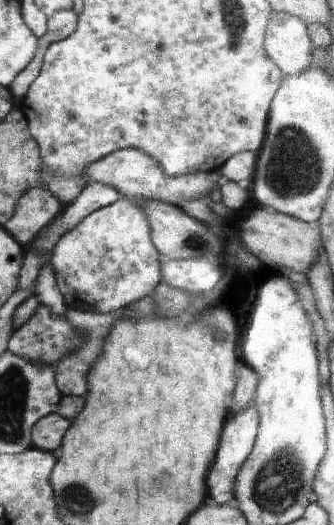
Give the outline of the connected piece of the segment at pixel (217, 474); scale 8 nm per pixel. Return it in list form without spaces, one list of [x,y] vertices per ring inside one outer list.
[[[246,407],[228,421],[224,445],[220,445],[220,461],[216,461],[216,469],[212,469],[212,489],[208,489],[210,500],[216,505],[234,503],[236,475],[252,453],[256,431],[258,413],[254,407]]]

